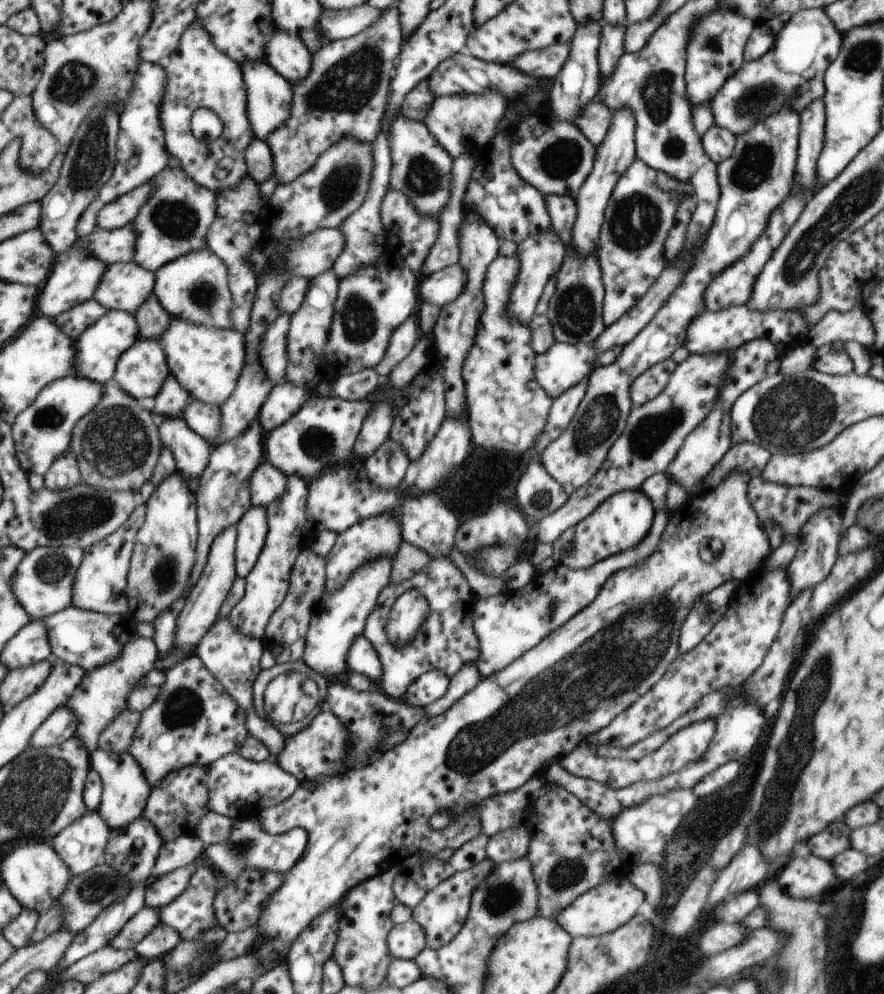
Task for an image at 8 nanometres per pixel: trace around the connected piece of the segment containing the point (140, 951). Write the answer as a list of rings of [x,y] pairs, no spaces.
[[[160,922],[157,927],[146,935],[134,950],[145,963],[162,958],[182,941],[180,933],[171,926]]]

